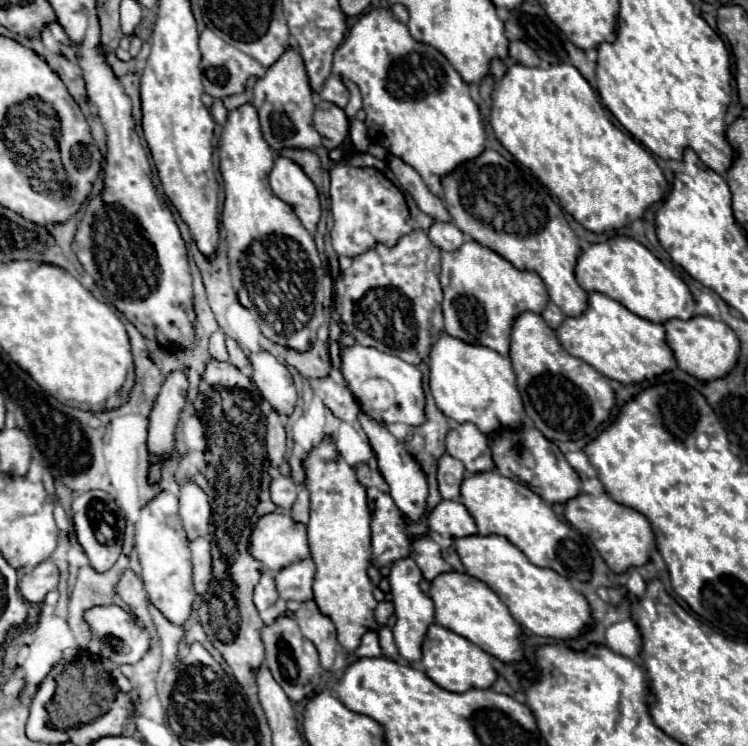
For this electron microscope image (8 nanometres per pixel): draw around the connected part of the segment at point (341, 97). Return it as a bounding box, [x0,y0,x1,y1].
[318,76,348,108]

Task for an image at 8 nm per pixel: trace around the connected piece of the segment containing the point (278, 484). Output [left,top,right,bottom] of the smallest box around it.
[270,476,298,508]

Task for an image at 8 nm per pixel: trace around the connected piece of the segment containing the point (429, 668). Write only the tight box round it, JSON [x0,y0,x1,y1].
[422,624,496,693]

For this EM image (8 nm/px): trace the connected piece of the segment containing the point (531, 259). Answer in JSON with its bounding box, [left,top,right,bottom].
[442,150,586,316]

